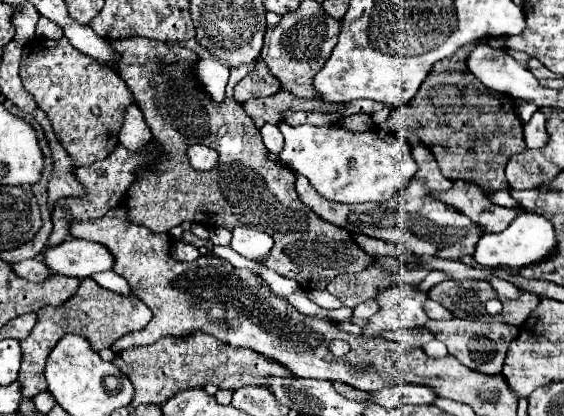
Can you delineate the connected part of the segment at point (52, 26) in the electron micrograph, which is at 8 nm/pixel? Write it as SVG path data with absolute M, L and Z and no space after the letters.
M40 16L36 26L36 36L49 38L50 40L59 40L64 36L63 30L53 21Z

